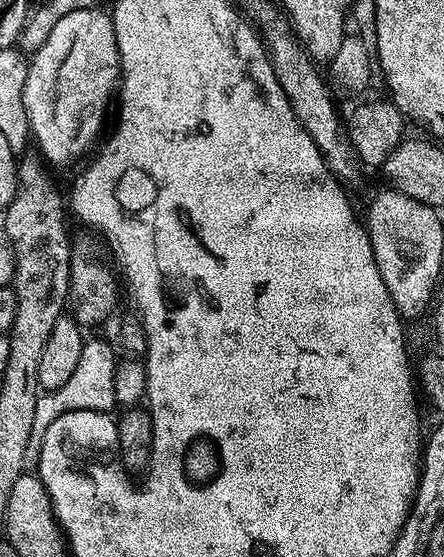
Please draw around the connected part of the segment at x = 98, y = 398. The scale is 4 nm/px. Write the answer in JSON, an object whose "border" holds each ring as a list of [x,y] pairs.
{"border":[[[88,339],[81,350],[81,358],[77,361],[77,370],[73,370],[73,374],[67,381],[57,386],[57,390],[40,391],[37,398],[37,411],[33,414],[33,434],[29,434],[28,461],[38,461],[45,430],[49,430],[51,423],[61,418],[61,414],[77,410],[110,413],[116,407],[113,378],[117,367],[117,361],[115,361],[117,352],[112,345],[111,348],[103,340]]]}

